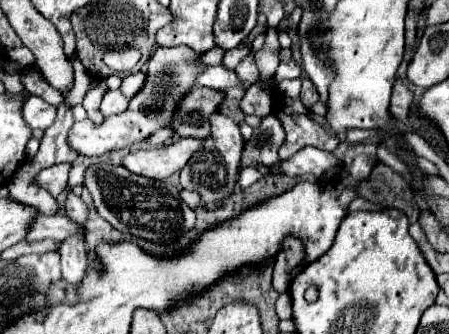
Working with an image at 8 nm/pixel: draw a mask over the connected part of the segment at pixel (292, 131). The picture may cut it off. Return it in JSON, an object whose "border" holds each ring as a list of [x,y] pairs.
{"border":[[[279,116],[285,126],[285,142],[279,150],[279,160],[289,160],[295,152],[305,146],[315,146],[327,152],[333,152],[339,144],[339,138],[327,136],[327,132],[309,116]]]}

